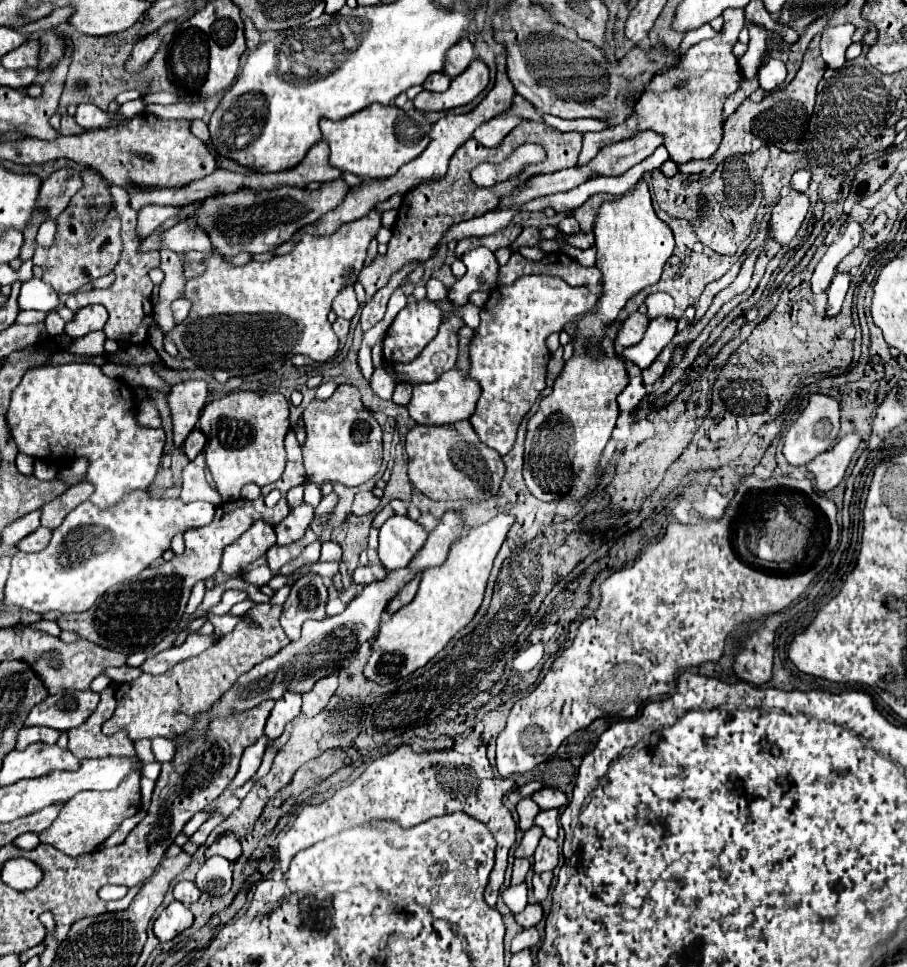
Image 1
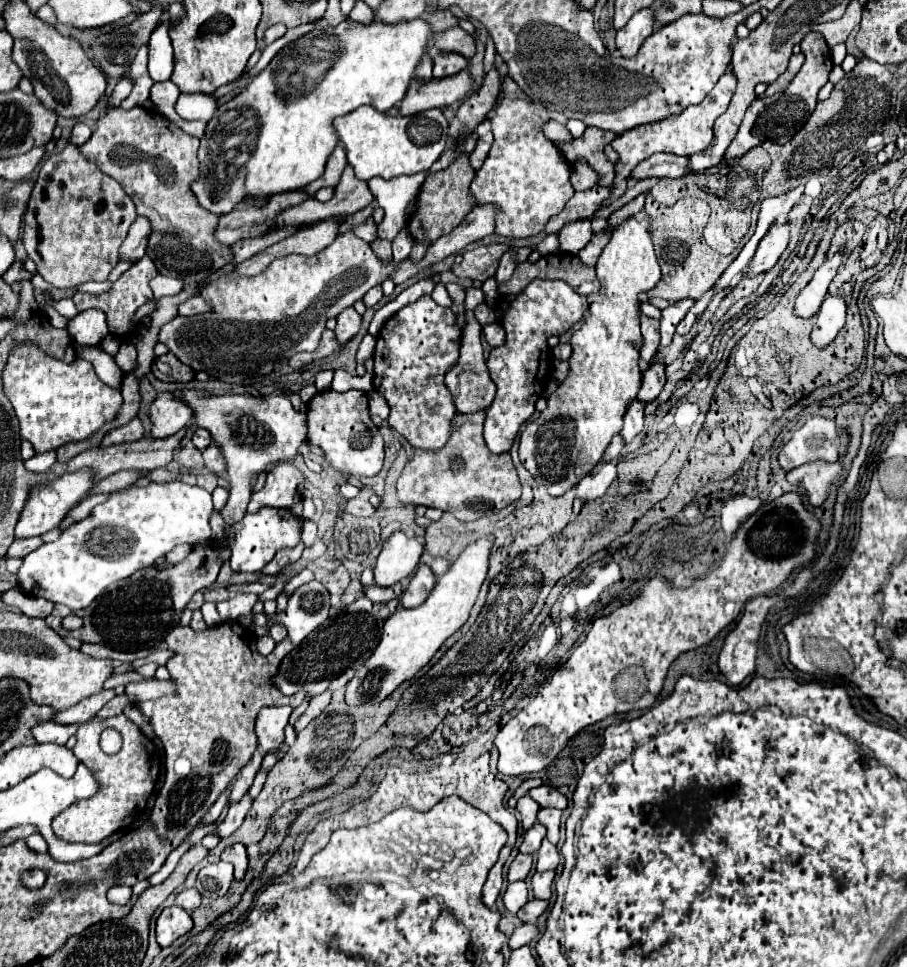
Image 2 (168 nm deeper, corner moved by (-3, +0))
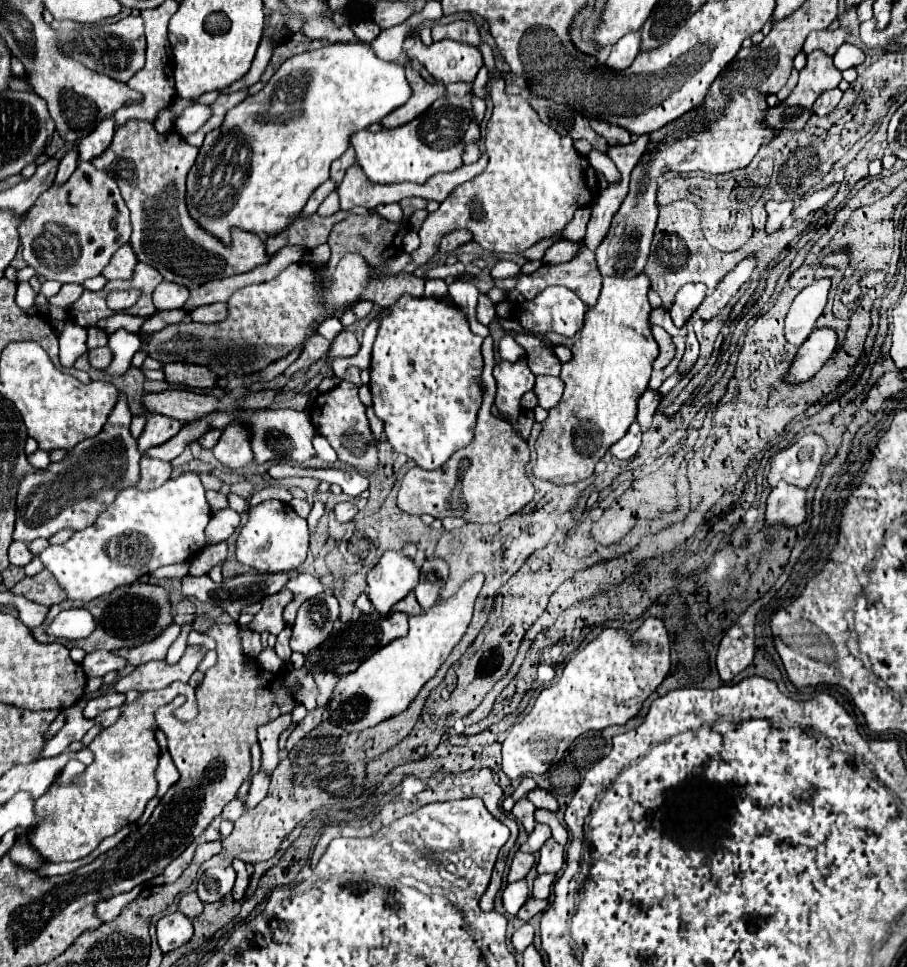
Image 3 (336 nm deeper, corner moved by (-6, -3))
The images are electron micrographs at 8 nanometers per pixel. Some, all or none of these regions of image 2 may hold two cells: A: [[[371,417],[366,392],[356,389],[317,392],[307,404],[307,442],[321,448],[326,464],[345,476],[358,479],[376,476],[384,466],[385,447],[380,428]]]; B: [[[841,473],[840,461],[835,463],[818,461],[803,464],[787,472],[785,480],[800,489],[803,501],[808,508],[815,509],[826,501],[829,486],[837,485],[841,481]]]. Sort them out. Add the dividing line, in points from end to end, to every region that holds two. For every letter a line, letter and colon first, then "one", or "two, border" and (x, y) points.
A: one
B: one

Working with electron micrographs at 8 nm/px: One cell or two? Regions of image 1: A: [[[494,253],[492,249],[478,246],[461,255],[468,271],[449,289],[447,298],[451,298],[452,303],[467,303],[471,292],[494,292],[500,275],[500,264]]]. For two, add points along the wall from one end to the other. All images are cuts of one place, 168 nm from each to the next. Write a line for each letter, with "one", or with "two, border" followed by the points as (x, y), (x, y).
A: one

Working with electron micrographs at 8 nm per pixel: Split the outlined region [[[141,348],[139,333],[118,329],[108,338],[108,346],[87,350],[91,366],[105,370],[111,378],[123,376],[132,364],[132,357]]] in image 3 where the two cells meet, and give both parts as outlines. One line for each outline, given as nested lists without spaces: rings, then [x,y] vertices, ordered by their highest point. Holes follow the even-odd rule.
[[[118,329],[109,336],[108,347],[112,350],[114,358],[105,372],[111,378],[123,376],[132,364],[132,357],[141,348],[139,333]]]
[[[108,346],[87,350],[87,355],[91,366],[99,370],[107,369],[114,358],[114,354]]]

